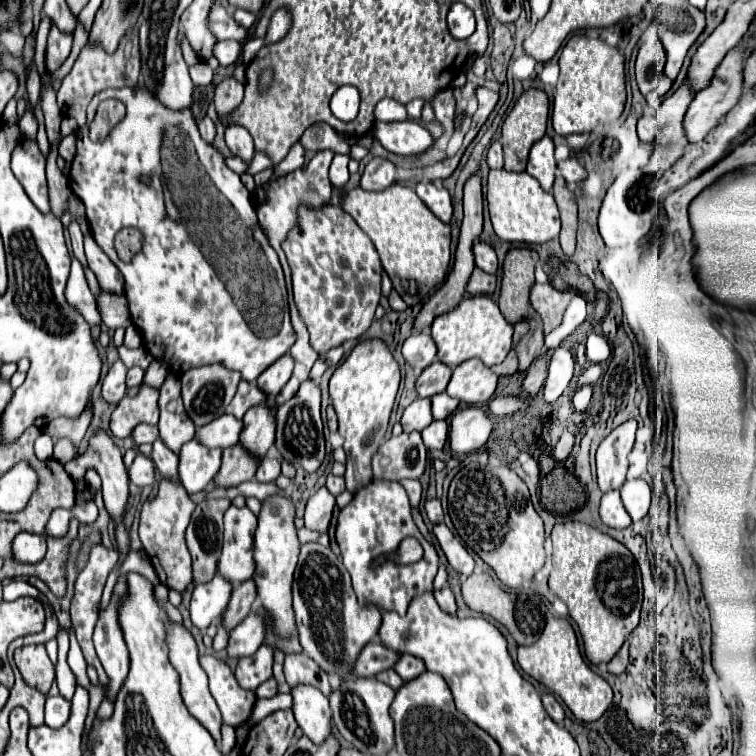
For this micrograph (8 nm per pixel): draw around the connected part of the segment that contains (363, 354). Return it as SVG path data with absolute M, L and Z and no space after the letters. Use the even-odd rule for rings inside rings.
M366 340L358 344L330 378L330 398L338 414L338 432L344 438L344 450L348 456L344 474L346 490L352 494L372 482L370 460L386 434L398 384L400 366L382 340Z

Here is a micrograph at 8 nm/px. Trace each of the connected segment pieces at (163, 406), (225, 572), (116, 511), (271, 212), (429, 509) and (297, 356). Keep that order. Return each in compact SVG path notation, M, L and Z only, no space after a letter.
M170 372L160 386L160 438L162 442L172 450L180 452L180 446L188 440L194 438L194 422L186 416L184 406L182 406L182 394L180 394L180 384L178 376Z
M230 506L224 514L224 548L218 560L218 574L232 584L246 582L254 576L252 544L256 524L256 516L246 506Z
M96 430L92 434L92 438L88 440L88 448L82 456L76 456L74 460L66 462L64 470L72 476L72 480L80 480L88 468L94 468L100 478L102 478L102 490L104 490L104 504L108 508L108 512L112 514L112 518L116 520L116 544L120 550L120 562L124 560L124 556L128 554L128 532L122 526L122 516L124 516L124 506L128 500L128 474L126 474L126 466L122 462L122 452L120 448L114 444L114 440L104 432L104 430Z
M324 150L318 152L312 160L303 168L295 170L282 178L278 178L276 182L272 184L266 184L266 192L268 192L268 202L258 206L258 222L262 224L262 230L266 232L266 238L270 240L270 246L276 250L278 258L280 258L280 264L284 268L284 274L290 278L290 268L288 268L288 262L284 258L284 252L282 252L282 240L286 238L286 234L292 230L292 226L296 224L296 210L302 204L306 206L312 206L312 208L322 208L328 204L330 200L330 192L332 192L332 186L330 186L330 180L328 171L330 162L334 153L330 150Z
M438 498L428 500L428 502L424 504L424 508L426 508L426 514L428 514L428 518L430 518L432 524L442 522L442 506L440 506L440 500L438 500Z
M294 304L290 306L290 318L292 318L292 328L294 328L294 332L296 332L296 342L294 342L292 350L290 350L290 356L292 356L296 362L304 364L304 366L310 370L312 364L318 360L318 354L316 354L314 348L310 346L308 330L306 330L304 322L300 320L300 316L298 316Z

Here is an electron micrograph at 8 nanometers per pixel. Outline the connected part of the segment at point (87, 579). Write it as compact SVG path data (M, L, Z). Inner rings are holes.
M92 546L90 548L90 558L84 566L84 570L78 574L76 582L74 582L74 598L70 605L70 617L72 626L76 630L76 638L78 638L78 644L82 648L82 654L86 658L86 662L90 666L96 668L98 672L98 678L100 678L100 684L106 684L108 678L102 670L102 664L94 652L94 644L92 644L92 632L94 632L94 626L96 626L96 620L98 620L98 606L100 606L100 596L102 596L102 588L106 584L106 578L108 574L112 572L112 568L116 566L118 562L118 552L114 548L106 548L106 546Z

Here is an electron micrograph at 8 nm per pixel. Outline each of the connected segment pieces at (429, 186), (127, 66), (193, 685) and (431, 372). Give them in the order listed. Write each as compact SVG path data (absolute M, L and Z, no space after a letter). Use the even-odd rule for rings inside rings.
M420 182L416 186L416 194L420 196L420 200L432 210L432 214L436 218L440 218L442 222L450 222L452 218L452 200L446 188L438 188L432 182Z
M130 30L118 50L114 54L106 54L102 48L88 48L84 46L78 60L74 62L74 68L70 74L62 80L58 88L58 106L64 116L76 118L78 126L86 124L86 106L92 100L94 94L106 90L106 88L136 88L138 86L138 76L140 76L140 52L138 52L138 30Z
M166 618L164 620L164 626L166 626L166 646L168 646L168 658L170 658L170 664L178 670L180 674L180 692L182 692L182 698L184 698L184 704L188 708L188 712L212 734L212 738L218 742L220 746L220 726L222 726L222 716L220 716L220 710L212 698L212 694L208 692L208 676L206 672L202 670L200 662L198 662L198 646L196 646L196 640L192 638L190 630L186 630L182 624Z
M432 362L416 380L416 392L420 398L430 398L434 394L440 394L446 390L450 382L452 370L442 362Z

